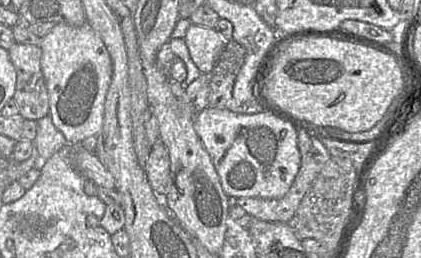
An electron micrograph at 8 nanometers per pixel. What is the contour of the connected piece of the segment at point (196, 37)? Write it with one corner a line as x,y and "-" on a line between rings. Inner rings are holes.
191,24
184,37
191,59
201,73
209,73
224,49
226,43
214,29

